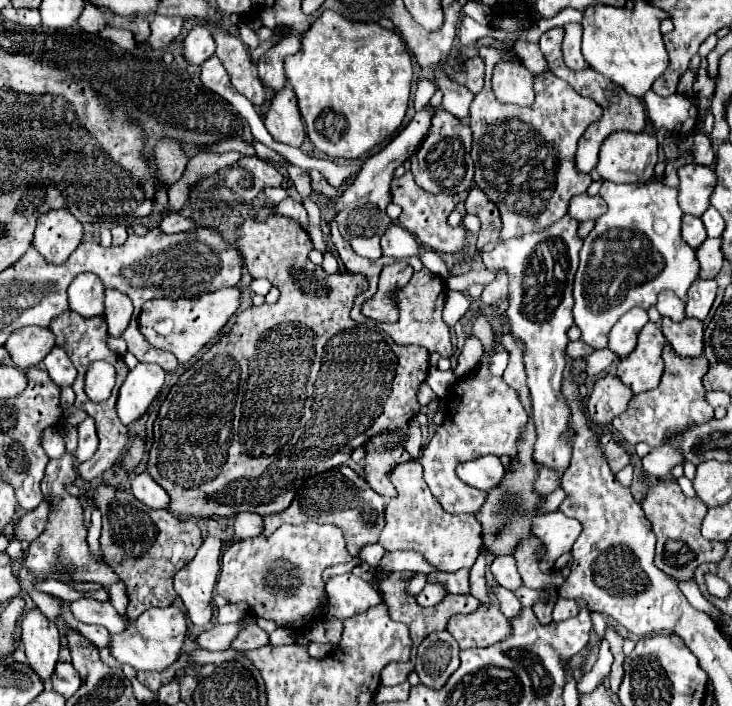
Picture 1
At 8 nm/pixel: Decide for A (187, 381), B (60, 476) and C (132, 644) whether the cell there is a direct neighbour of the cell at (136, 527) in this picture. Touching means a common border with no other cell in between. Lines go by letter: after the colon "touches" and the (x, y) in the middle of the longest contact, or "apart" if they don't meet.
A: touches (179, 517)
B: touches (111, 567)
C: touches (152, 607)

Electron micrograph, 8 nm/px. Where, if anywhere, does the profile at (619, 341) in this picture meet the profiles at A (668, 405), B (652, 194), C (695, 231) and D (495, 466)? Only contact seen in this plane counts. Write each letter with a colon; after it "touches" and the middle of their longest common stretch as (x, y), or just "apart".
A: apart
B: touches (619, 319)
C: apart
D: apart

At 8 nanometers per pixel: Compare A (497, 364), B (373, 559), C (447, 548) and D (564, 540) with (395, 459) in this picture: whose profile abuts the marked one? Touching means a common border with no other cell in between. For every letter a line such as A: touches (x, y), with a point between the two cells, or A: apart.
A: apart
B: apart
C: touches (391, 479)
D: apart

